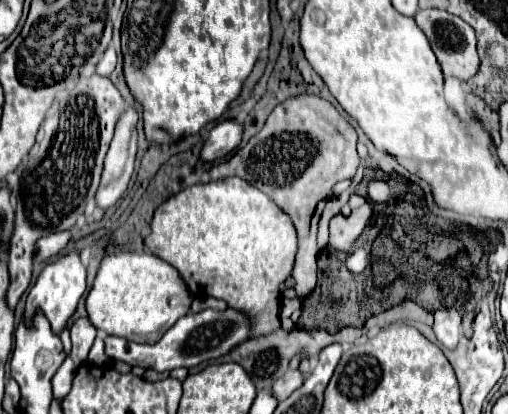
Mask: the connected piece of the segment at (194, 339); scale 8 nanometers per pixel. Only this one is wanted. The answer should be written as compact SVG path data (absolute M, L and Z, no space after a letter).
M206 309L200 313L188 313L182 319L176 321L176 325L172 325L164 337L154 343L154 345L142 345L142 343L134 343L122 337L106 337L106 355L114 361L124 361L128 365L138 365L144 369L156 369L156 371L172 371L178 367L196 367L202 361L208 359L218 359L220 355L228 353L232 347L236 347L238 343L242 343L244 339L250 337L248 333L248 317L242 315L236 309L226 309L226 311L214 311L214 309Z

